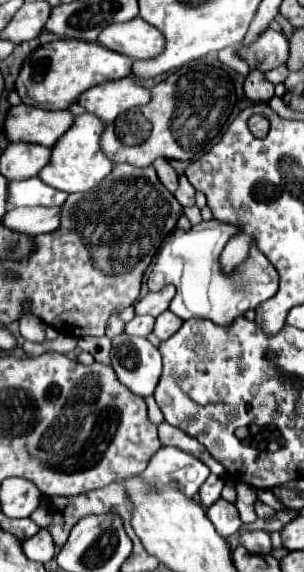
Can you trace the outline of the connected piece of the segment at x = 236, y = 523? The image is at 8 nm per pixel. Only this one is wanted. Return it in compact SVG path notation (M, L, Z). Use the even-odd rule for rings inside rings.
M225 499L215 501L209 509L207 509L207 517L211 519L211 523L215 525L217 533L221 537L229 537L233 533L237 533L241 529L241 519L237 513L237 507Z

